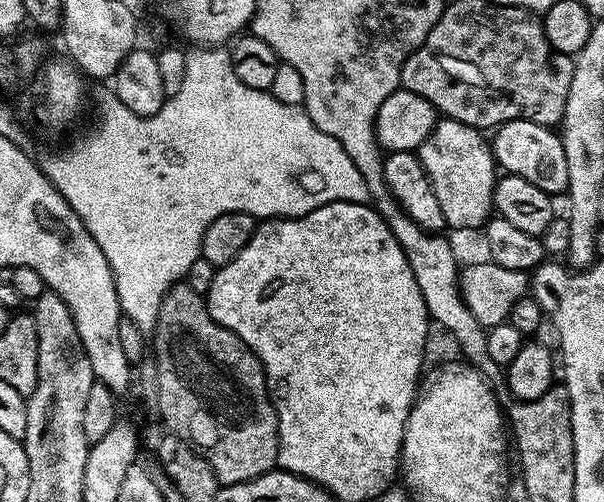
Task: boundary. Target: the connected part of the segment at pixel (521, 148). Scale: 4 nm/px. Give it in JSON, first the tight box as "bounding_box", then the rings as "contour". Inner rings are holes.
{"bounding_box":[493,119,568,197],"contour":[[[517,119],[502,123],[493,135],[494,161],[503,172],[524,177],[524,181],[532,181],[536,189],[544,189],[544,193],[551,197],[561,196],[565,192],[568,185],[568,160],[564,157],[562,136],[557,130],[540,125],[536,121]]]}

